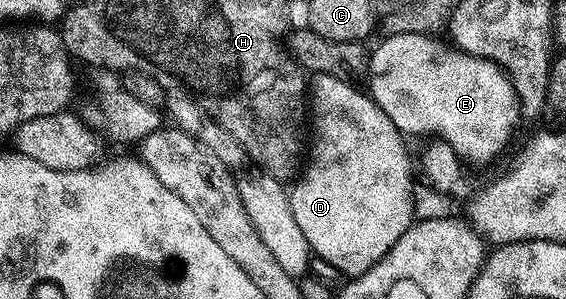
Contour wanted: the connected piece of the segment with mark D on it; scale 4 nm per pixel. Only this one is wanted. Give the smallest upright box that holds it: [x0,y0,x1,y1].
[288,74,415,280]

